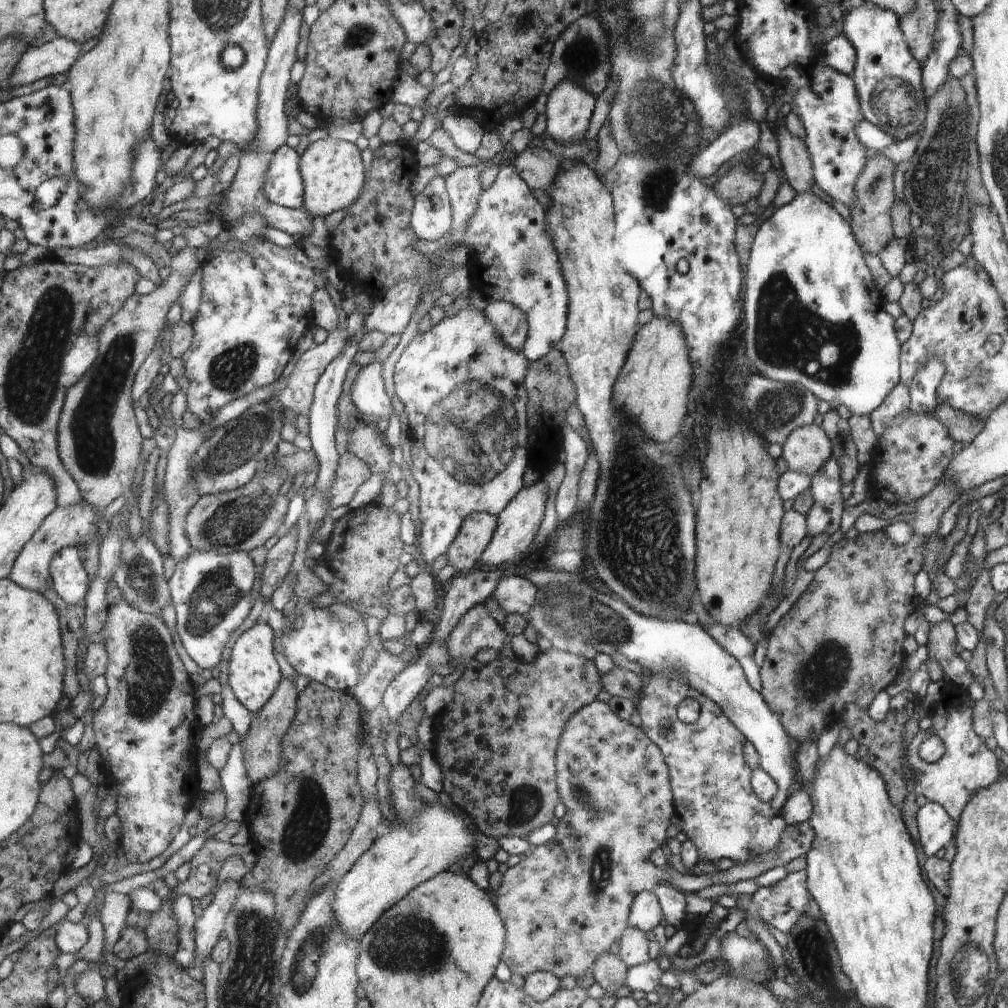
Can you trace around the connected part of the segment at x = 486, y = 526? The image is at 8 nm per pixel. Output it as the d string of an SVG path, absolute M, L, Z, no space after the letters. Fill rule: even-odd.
M474 512L462 523L456 540L448 547L447 562L457 571L471 570L491 544L497 515Z

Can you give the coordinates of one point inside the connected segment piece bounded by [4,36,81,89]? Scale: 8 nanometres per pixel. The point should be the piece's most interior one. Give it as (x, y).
(58, 56)

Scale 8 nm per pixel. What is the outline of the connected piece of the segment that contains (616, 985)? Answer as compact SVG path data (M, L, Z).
M604 953L594 964L594 978L608 993L615 993L625 984L628 967L618 955Z

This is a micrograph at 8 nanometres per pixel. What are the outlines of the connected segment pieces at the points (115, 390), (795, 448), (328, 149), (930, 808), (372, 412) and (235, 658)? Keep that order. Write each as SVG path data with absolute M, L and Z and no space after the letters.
M196 247L182 249L172 259L172 272L170 276L150 295L136 293L103 327L99 334L101 351L99 359L92 369L85 374L80 382L77 382L67 394L67 401L61 418L59 432L61 457L65 467L78 481L83 498L99 507L116 502L122 494L129 492L134 486L134 476L140 466L144 436L140 432L140 424L136 418L136 406L134 405L133 390L138 373L142 365L154 352L160 336L164 336L166 324L169 324L169 314L173 306L180 300L188 284L192 282L194 274L208 263L198 256Z
M820 424L798 427L782 445L781 456L788 471L812 477L829 460L832 443Z
M330 136L311 142L300 157L300 171L305 189L303 210L312 218L326 217L340 208L349 207L358 198L366 178L362 156L360 156L360 150L356 148L356 143L350 144L344 139L335 139Z
M927 801L917 810L919 842L928 857L935 855L952 840L954 836L952 819L949 811L937 802Z
M374 360L361 367L351 384L349 396L354 405L369 416L373 423L389 418L393 413L391 398L386 394L383 364Z
M268 623L254 624L236 640L229 659L228 684L240 704L245 706L253 715L272 700L278 685L284 680L280 674L276 656L274 656L272 636L275 634L272 634L272 628Z

